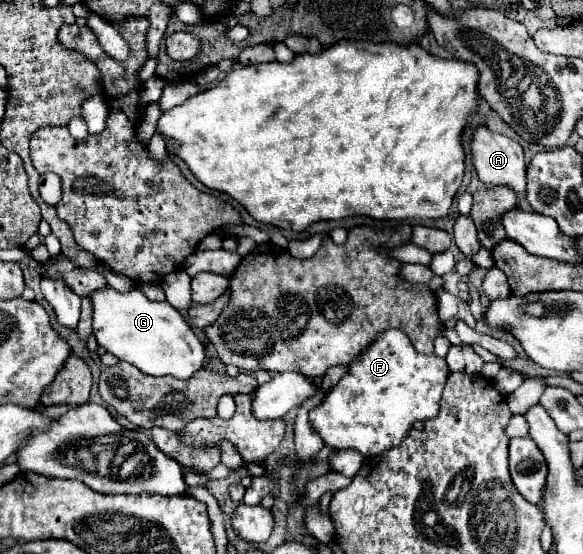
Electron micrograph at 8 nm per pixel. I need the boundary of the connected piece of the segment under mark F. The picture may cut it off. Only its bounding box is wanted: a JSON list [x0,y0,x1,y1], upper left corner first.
[310,329,450,457]

